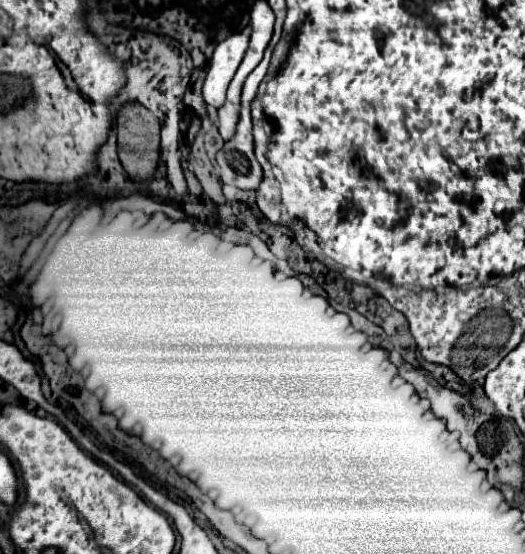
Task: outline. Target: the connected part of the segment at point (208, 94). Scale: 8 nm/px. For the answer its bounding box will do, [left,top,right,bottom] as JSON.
[202,32,248,108]

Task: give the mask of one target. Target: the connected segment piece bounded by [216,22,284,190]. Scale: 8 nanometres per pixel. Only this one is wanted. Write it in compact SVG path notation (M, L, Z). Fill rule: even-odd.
M276 22L276 34L274 34L274 40L270 42L270 48L266 48L266 54L264 54L264 60L248 74L246 82L244 82L244 88L242 88L242 102L240 102L240 118L238 118L238 128L234 132L234 136L230 140L224 142L222 150L218 150L216 154L216 162L218 162L218 176L222 180L222 184L230 184L230 186L236 186L240 190L256 190L258 184L262 182L262 168L254 156L254 148L252 148L252 118L250 118L250 102L252 98L256 96L256 90L258 90L258 84L262 82L262 78L266 76L266 70L270 66L270 56L272 56L272 50L276 46L276 42L280 40L280 32L282 32L282 24L284 22Z

